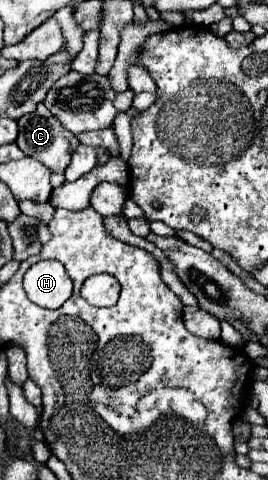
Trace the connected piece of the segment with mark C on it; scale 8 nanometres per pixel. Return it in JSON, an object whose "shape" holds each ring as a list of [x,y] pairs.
{"shape":[[[37,104],[33,114],[19,120],[17,146],[25,156],[39,160],[51,172],[63,172],[71,162],[71,152],[79,146],[79,140],[57,122],[45,104]]]}

